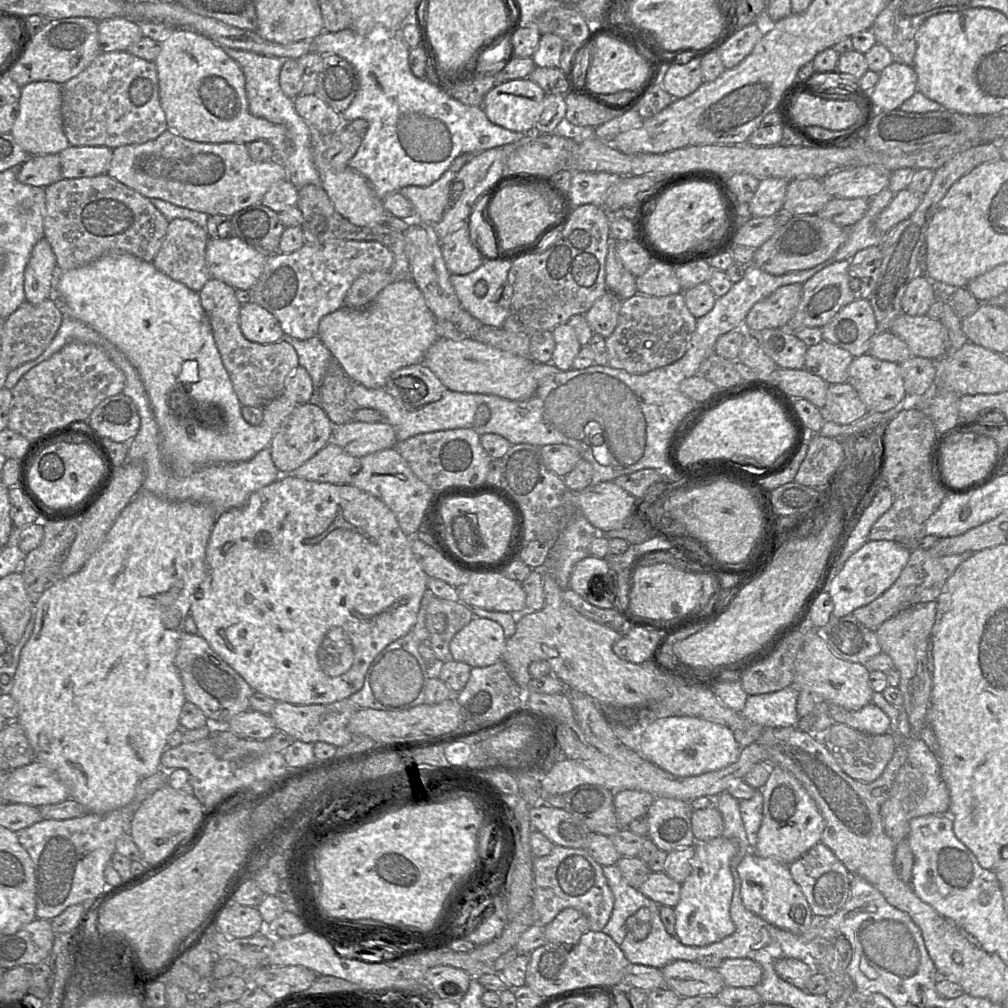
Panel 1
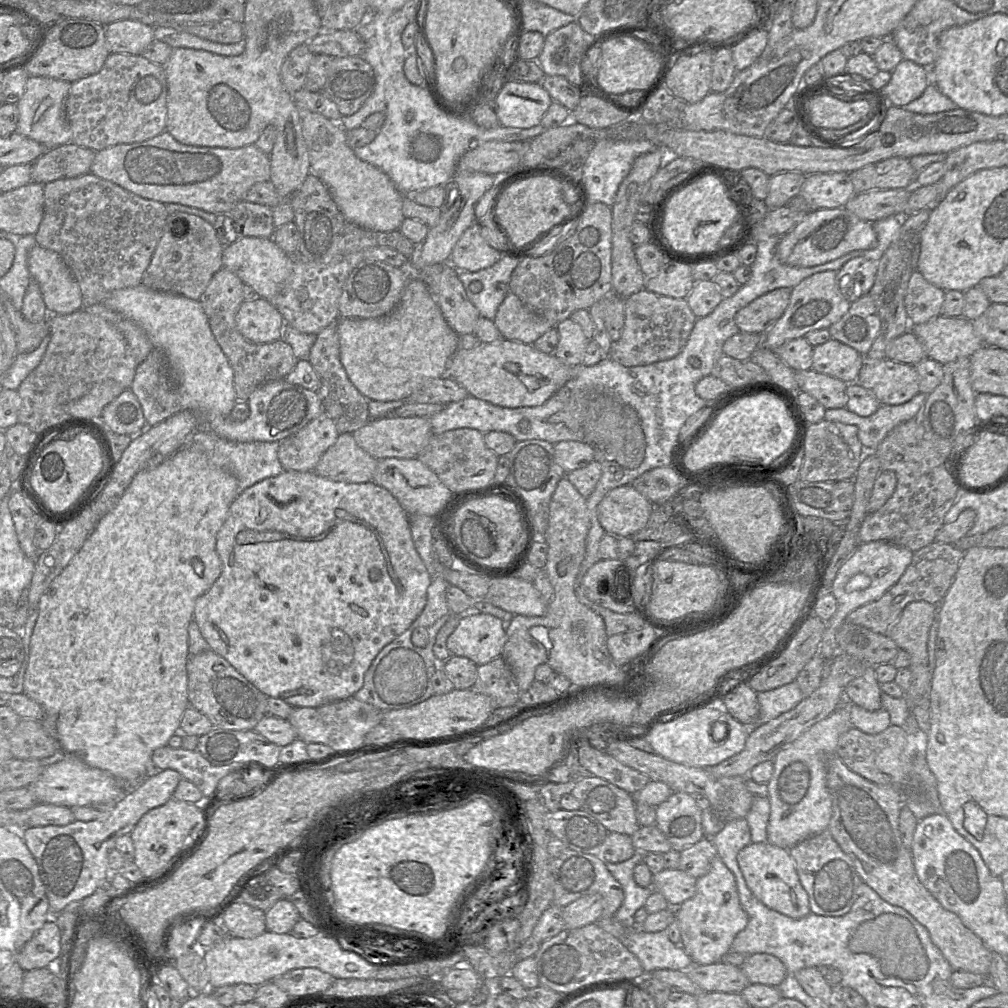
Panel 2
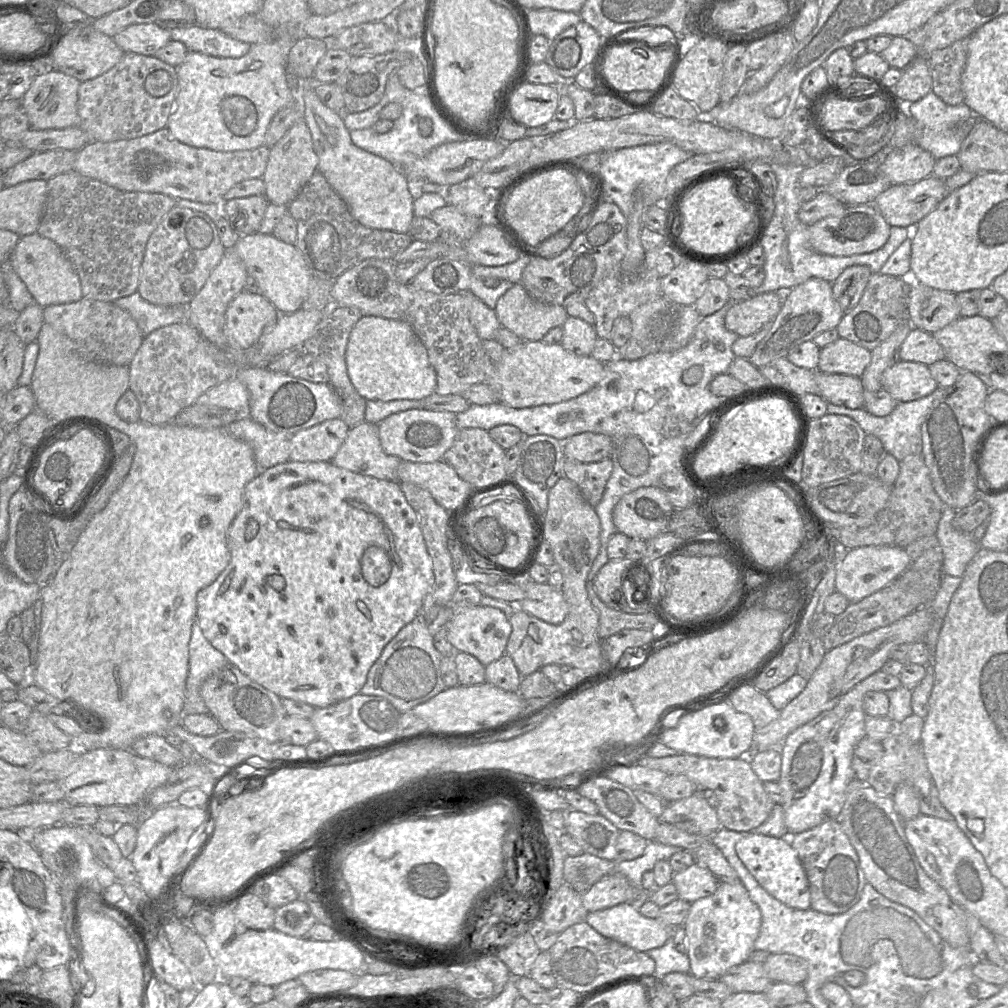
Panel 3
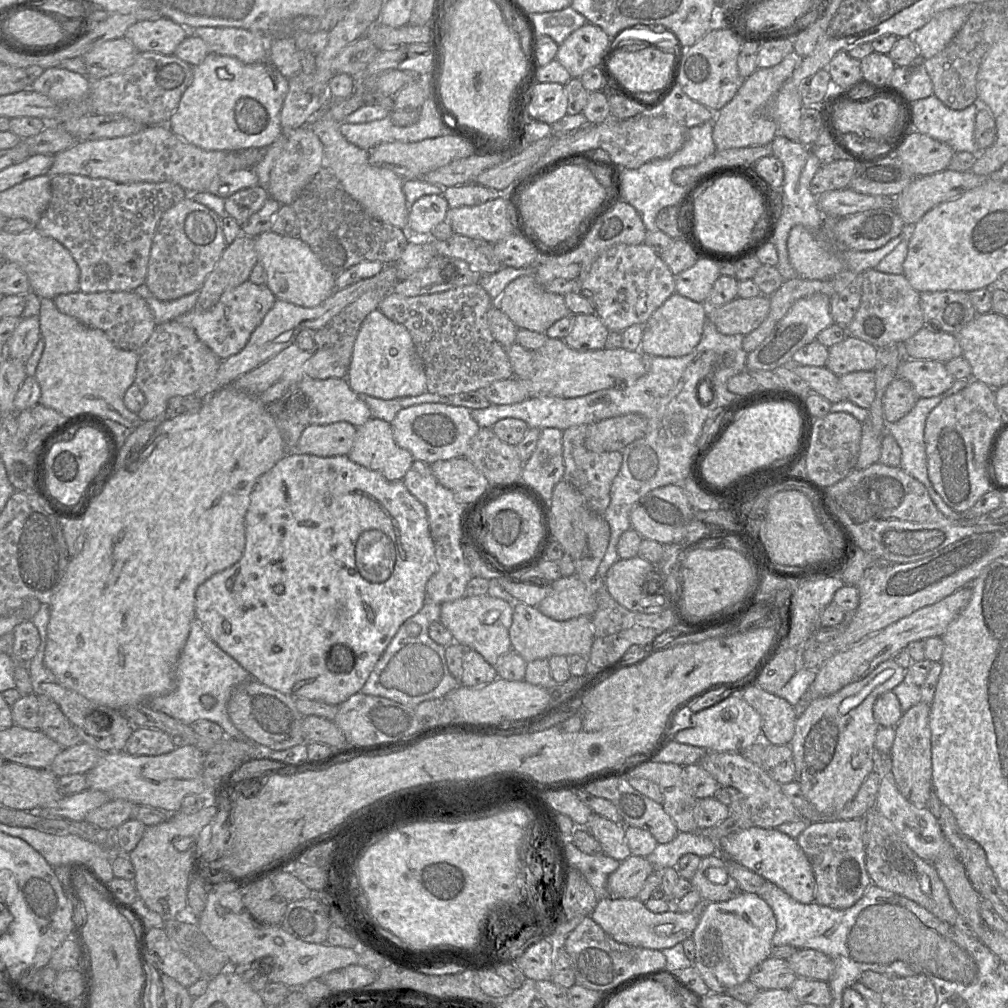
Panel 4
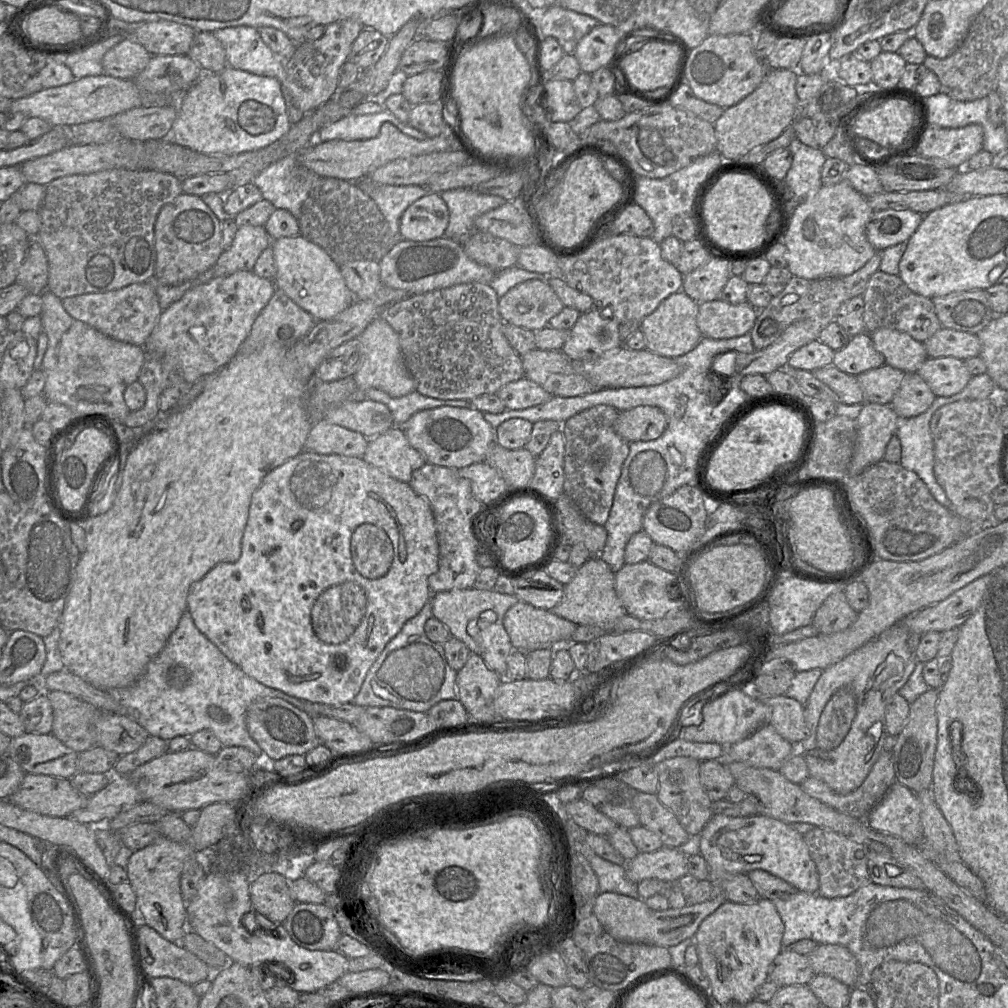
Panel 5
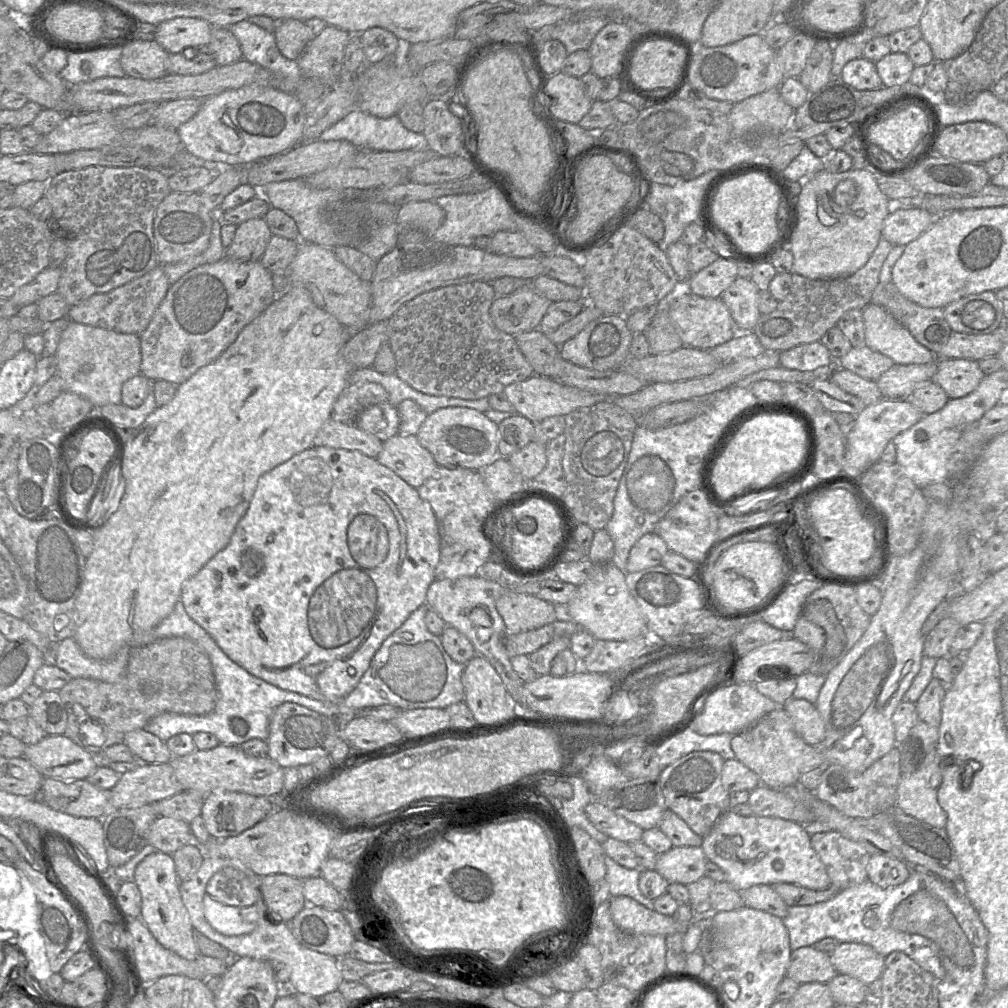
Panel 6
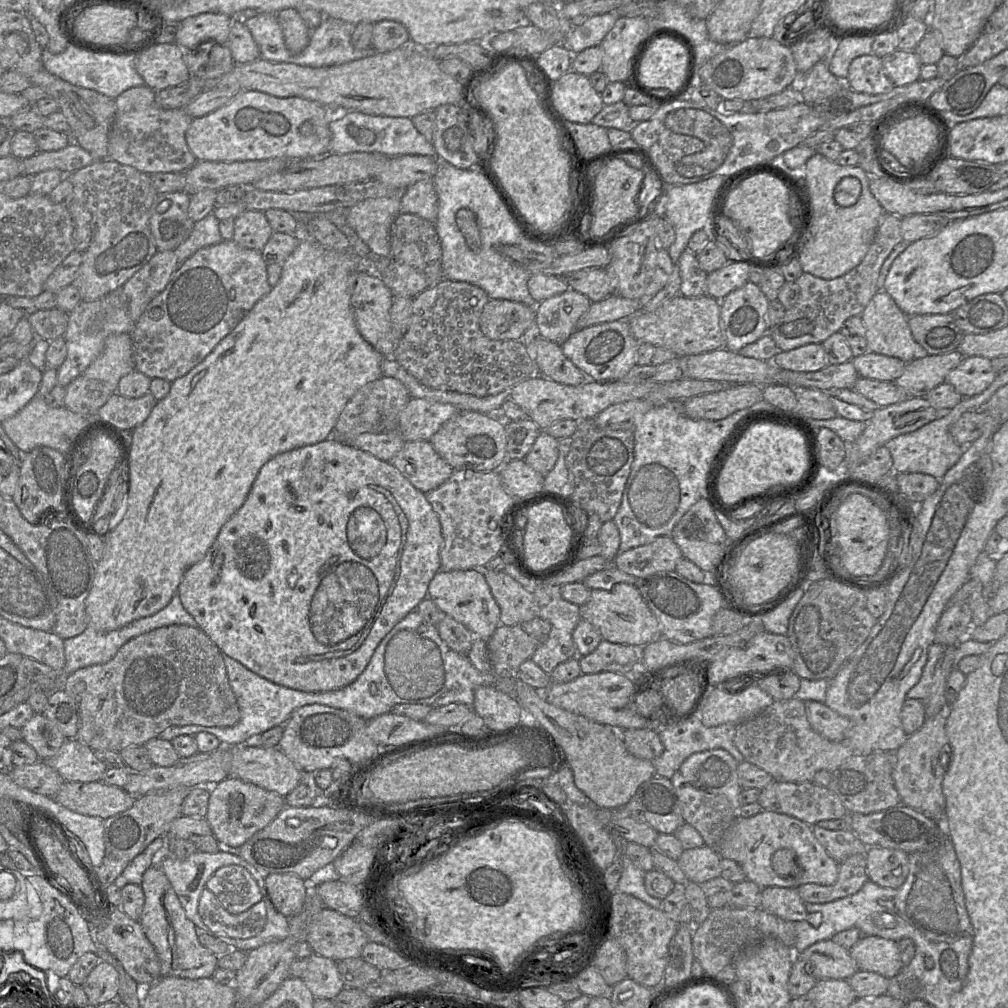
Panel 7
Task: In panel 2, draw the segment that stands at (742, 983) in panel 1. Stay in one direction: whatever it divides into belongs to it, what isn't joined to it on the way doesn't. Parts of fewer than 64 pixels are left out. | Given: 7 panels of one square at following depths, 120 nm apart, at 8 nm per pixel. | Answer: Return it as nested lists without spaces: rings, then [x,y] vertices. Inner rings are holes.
[[[766,953],[748,955],[740,968],[750,984],[777,987],[787,975],[787,969],[783,962],[777,957]]]

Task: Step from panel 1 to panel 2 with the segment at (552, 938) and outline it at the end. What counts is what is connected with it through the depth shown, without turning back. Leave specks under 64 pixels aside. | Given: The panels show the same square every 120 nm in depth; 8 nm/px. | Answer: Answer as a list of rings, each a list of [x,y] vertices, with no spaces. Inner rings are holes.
[[[600,894],[583,896],[562,908],[565,929],[596,923],[602,916],[603,899]]]

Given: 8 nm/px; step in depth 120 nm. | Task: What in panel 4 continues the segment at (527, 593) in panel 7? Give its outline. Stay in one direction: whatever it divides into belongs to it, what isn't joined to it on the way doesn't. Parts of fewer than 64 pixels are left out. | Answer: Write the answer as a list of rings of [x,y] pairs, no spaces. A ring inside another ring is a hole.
[[[514,602],[512,625],[509,629],[512,650],[528,663],[552,656],[578,654],[589,656],[594,640],[591,616],[579,616],[566,621],[555,621],[542,614],[537,607]]]

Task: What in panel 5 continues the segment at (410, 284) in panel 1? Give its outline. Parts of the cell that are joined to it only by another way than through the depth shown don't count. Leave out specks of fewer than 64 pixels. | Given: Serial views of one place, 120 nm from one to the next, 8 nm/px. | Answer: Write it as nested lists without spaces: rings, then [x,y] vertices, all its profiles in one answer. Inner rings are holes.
[[[381,316],[371,321],[358,338],[362,347],[363,361],[352,376],[358,390],[376,388],[392,397],[401,397],[415,390],[416,383],[402,361],[399,336]]]

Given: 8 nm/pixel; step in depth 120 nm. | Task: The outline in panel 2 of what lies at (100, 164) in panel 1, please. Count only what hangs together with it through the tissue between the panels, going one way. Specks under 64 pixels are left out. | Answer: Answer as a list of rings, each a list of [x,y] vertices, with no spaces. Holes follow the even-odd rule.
[[[73,142],[50,148],[31,163],[32,181],[46,184],[89,173],[95,153]]]

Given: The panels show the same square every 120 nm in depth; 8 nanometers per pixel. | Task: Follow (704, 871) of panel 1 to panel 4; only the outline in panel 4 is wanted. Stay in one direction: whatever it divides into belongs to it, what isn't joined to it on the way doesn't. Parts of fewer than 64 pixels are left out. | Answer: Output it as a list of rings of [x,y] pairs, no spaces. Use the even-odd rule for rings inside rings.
[[[741,892],[727,901],[705,903],[691,938],[695,944],[693,965],[700,973],[710,993],[724,994],[729,988],[748,981],[753,969],[770,957],[776,929],[776,918],[771,907],[758,894]]]

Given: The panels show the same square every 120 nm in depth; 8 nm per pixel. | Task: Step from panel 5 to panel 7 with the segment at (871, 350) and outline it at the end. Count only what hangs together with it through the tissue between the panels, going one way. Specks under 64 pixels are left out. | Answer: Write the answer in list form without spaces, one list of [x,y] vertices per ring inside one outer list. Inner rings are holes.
[[[868,351],[851,359],[859,377],[894,382],[902,375],[906,363],[899,358]]]

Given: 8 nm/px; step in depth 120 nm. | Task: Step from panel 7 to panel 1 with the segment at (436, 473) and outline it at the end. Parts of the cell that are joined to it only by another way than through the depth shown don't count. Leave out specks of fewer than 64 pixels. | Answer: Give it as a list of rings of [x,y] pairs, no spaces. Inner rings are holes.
[[[329,442],[303,465],[289,474],[282,475],[293,475],[315,482],[350,484],[360,468],[360,458]]]

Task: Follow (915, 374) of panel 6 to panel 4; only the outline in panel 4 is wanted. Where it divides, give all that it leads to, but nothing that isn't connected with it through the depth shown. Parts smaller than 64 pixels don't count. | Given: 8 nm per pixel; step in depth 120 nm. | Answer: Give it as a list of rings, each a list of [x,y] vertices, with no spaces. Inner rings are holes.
[[[873,371],[852,372],[839,377],[843,395],[859,407],[868,409],[875,398]]]

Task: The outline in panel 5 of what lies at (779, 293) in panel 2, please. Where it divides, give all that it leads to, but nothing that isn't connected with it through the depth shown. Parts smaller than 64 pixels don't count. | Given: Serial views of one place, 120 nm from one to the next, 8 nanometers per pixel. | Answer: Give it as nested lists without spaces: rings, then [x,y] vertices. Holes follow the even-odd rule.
[[[716,299],[698,304],[696,323],[702,337],[729,339],[749,333],[758,310],[748,302],[730,304]]]

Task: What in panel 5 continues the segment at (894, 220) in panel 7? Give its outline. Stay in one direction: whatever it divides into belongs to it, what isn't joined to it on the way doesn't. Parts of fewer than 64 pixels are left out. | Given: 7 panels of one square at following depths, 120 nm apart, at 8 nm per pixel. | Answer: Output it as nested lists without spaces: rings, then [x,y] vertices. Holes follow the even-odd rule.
[[[881,253],[868,260],[863,267],[853,274],[839,278],[804,279],[792,276],[786,287],[777,296],[772,297],[764,309],[758,310],[758,315],[751,329],[750,336],[755,350],[761,350],[776,341],[792,323],[801,320],[813,320],[821,325],[823,330],[835,320],[840,306],[855,296],[863,296],[870,277],[879,270]]]

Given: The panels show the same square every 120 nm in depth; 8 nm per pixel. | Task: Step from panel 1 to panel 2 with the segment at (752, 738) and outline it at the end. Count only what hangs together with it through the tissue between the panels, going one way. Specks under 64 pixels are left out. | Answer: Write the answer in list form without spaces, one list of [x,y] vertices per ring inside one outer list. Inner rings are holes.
[[[795,680],[770,691],[757,692],[757,699],[760,705],[760,713],[756,724],[750,727],[751,729],[792,710],[802,701],[803,695]]]

